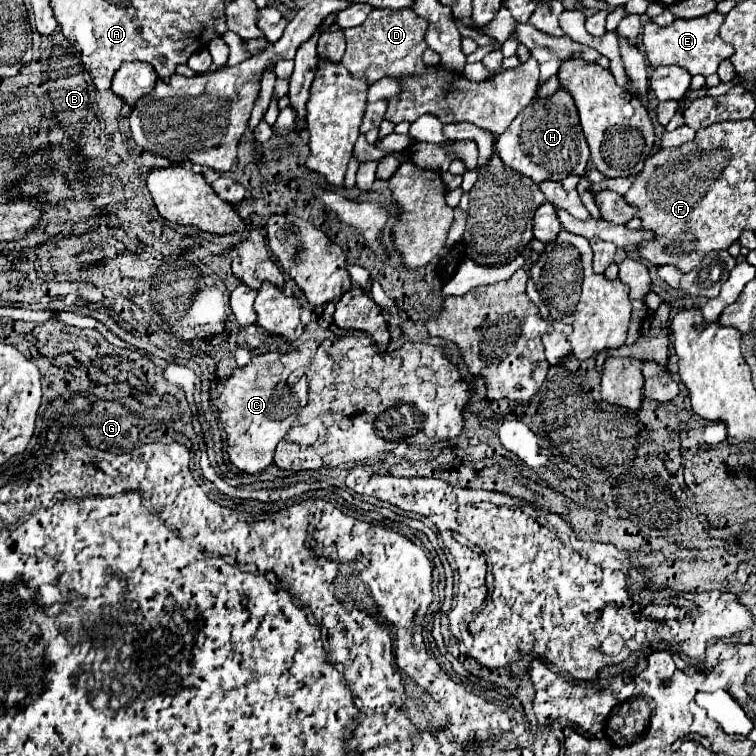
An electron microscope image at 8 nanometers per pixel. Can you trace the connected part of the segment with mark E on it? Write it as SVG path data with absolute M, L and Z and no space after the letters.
M710 13L696 19L676 19L668 27L660 27L652 19L648 19L642 27L642 33L644 33L642 43L650 65L652 67L678 65L688 69L692 75L704 75L704 77L716 73L718 63L732 55L732 47L718 37L718 27L722 21L724 21L724 15L720 13Z

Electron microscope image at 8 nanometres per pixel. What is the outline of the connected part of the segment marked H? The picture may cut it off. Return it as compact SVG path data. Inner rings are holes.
M558 89L548 99L534 101L532 107L528 105L510 123L510 127L502 135L498 135L494 143L494 151L500 155L506 167L530 177L534 183L540 183L546 179L562 181L572 173L582 175L590 159L588 143L580 129L576 105L572 105L572 97L568 97L564 89Z

